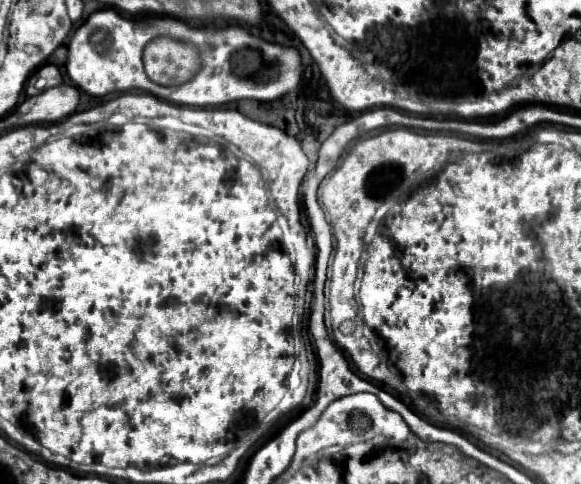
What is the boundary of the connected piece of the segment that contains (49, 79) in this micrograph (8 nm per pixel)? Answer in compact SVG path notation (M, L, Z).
M42 65L30 78L30 83L40 92L56 87L62 83L62 73L56 65Z

